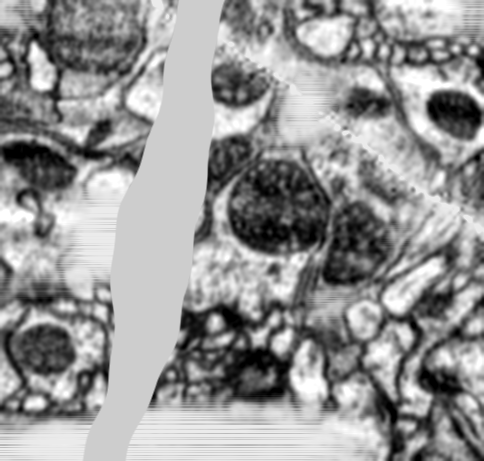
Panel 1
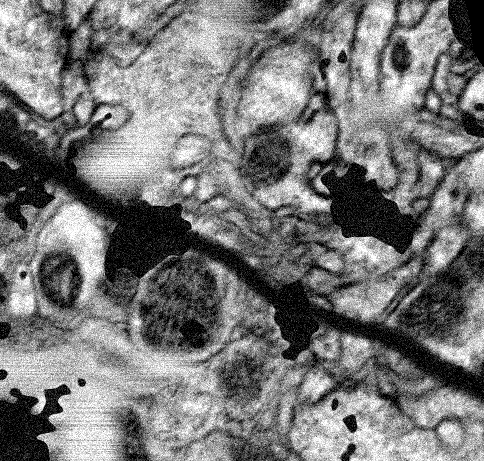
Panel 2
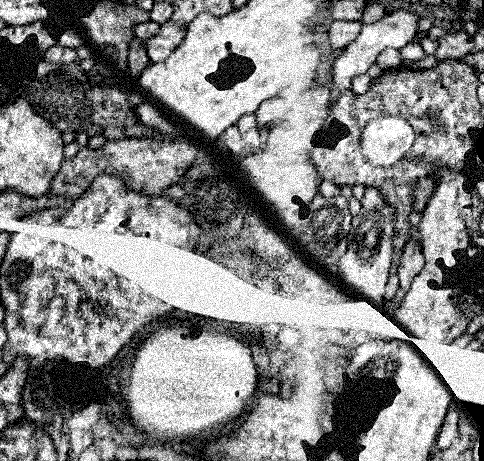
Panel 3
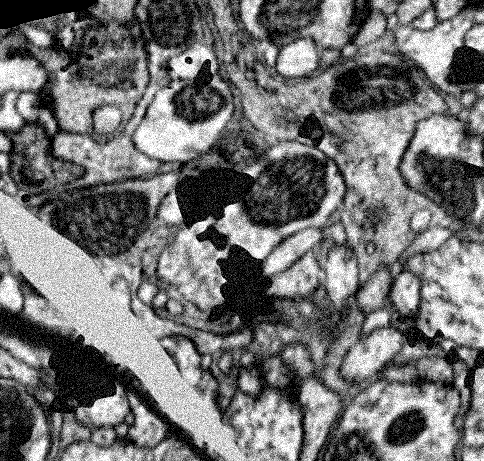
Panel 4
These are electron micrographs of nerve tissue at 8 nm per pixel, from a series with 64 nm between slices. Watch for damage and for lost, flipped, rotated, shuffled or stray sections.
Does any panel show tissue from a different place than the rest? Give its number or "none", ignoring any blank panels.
3

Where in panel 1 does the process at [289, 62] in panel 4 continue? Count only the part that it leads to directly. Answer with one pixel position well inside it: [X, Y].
[324, 37]

